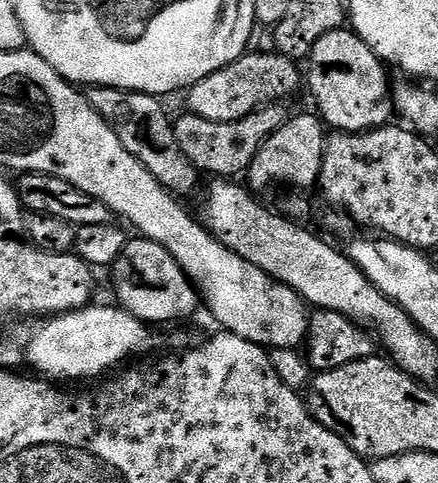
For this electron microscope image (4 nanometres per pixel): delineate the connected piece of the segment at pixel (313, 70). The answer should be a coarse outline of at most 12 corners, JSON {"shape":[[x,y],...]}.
{"shape":[[353,30],[324,33],[308,87],[327,128],[395,118],[387,64]]}

